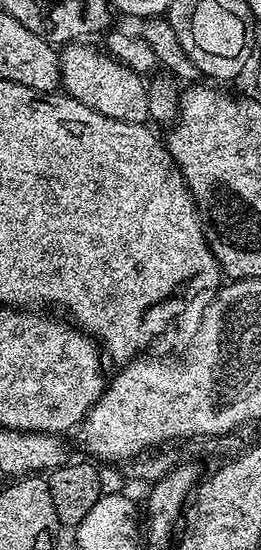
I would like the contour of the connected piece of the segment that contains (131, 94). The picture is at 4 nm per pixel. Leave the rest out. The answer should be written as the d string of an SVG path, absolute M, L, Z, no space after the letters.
M73 41L60 51L63 90L82 105L106 117L127 123L147 124L148 88L142 76L112 58L107 50L100 48L99 51L86 44L84 41Z

